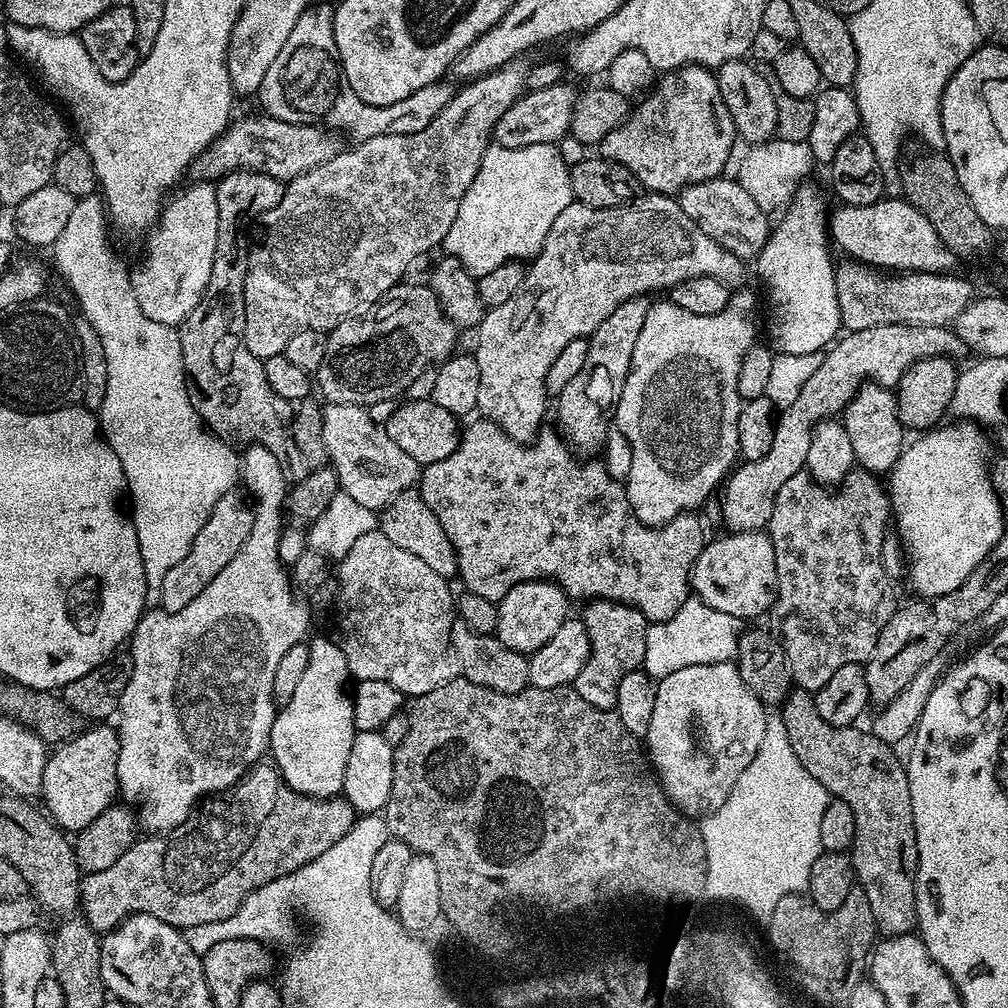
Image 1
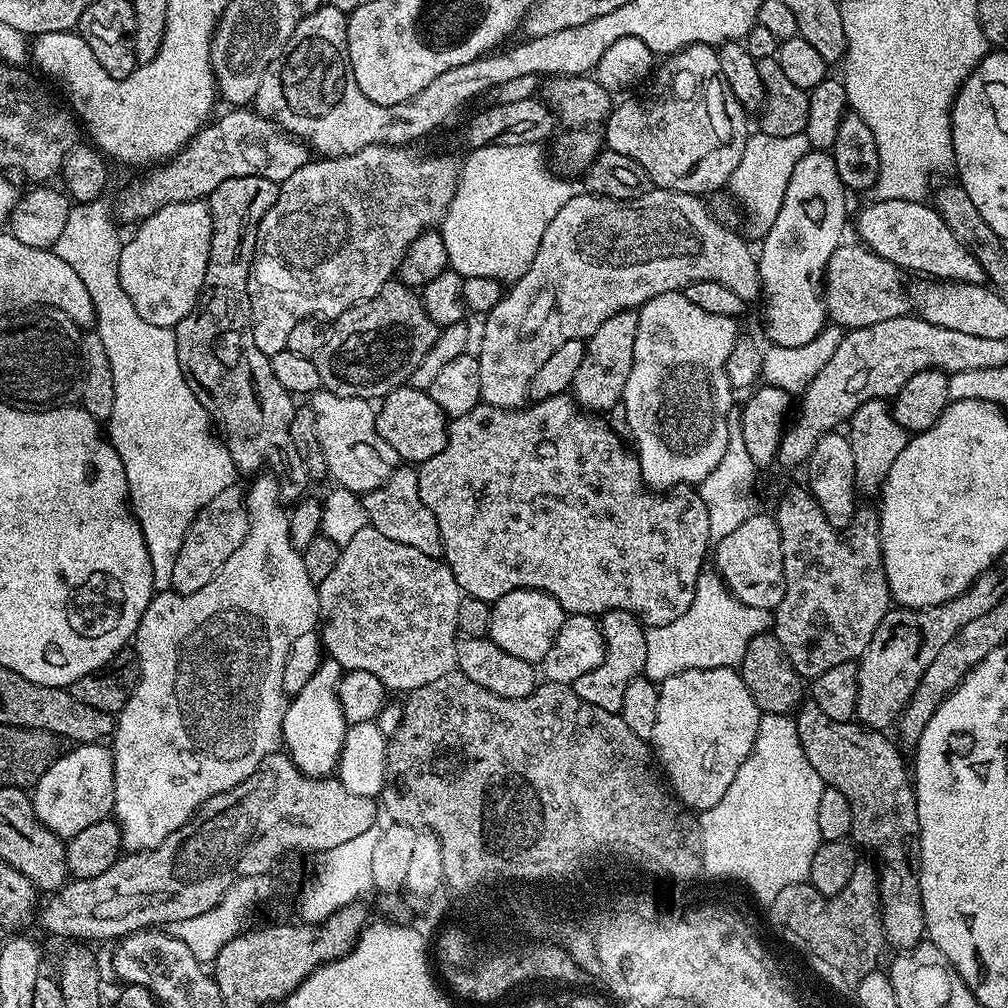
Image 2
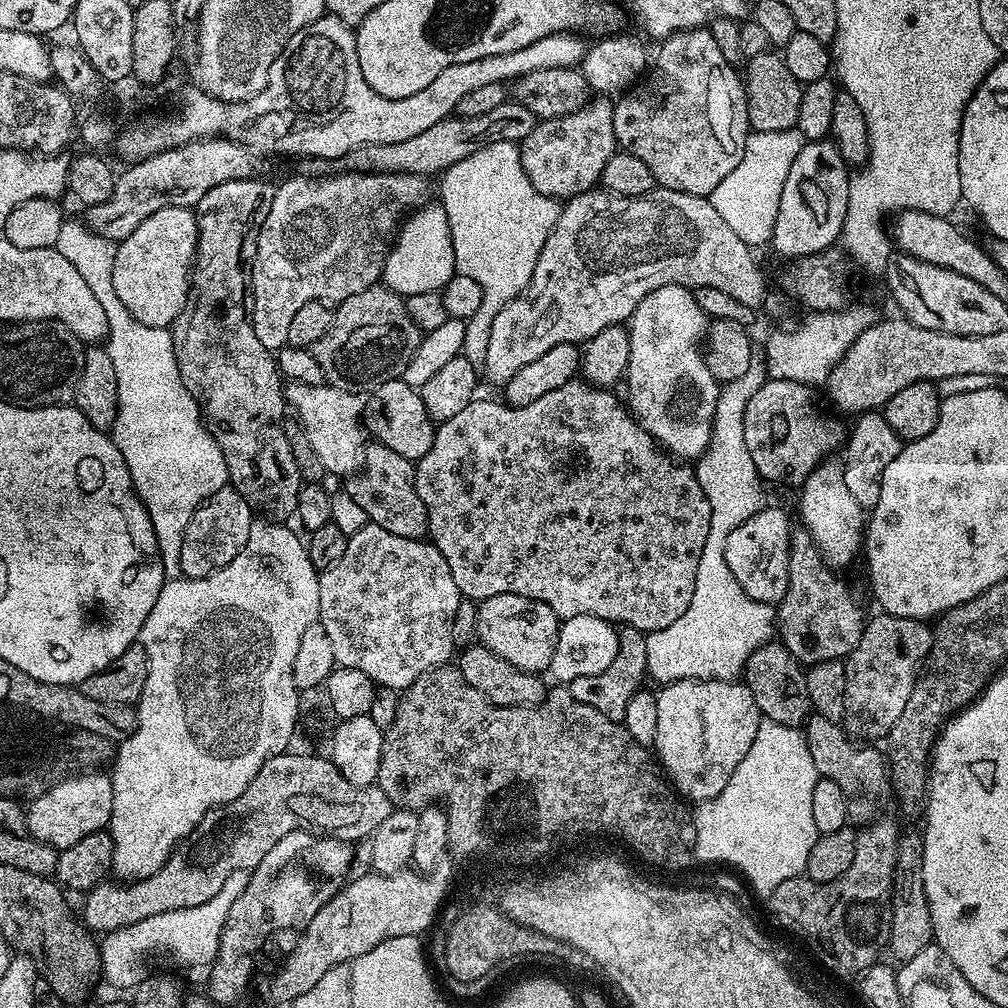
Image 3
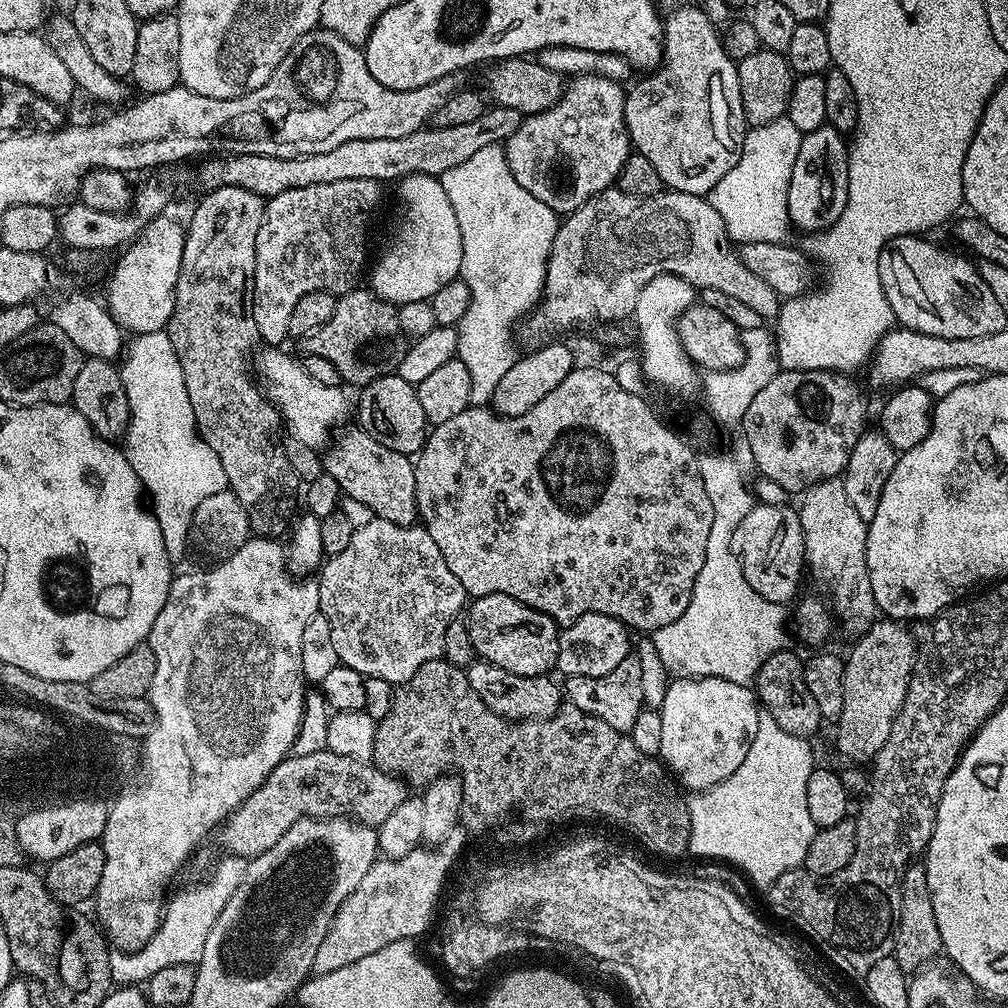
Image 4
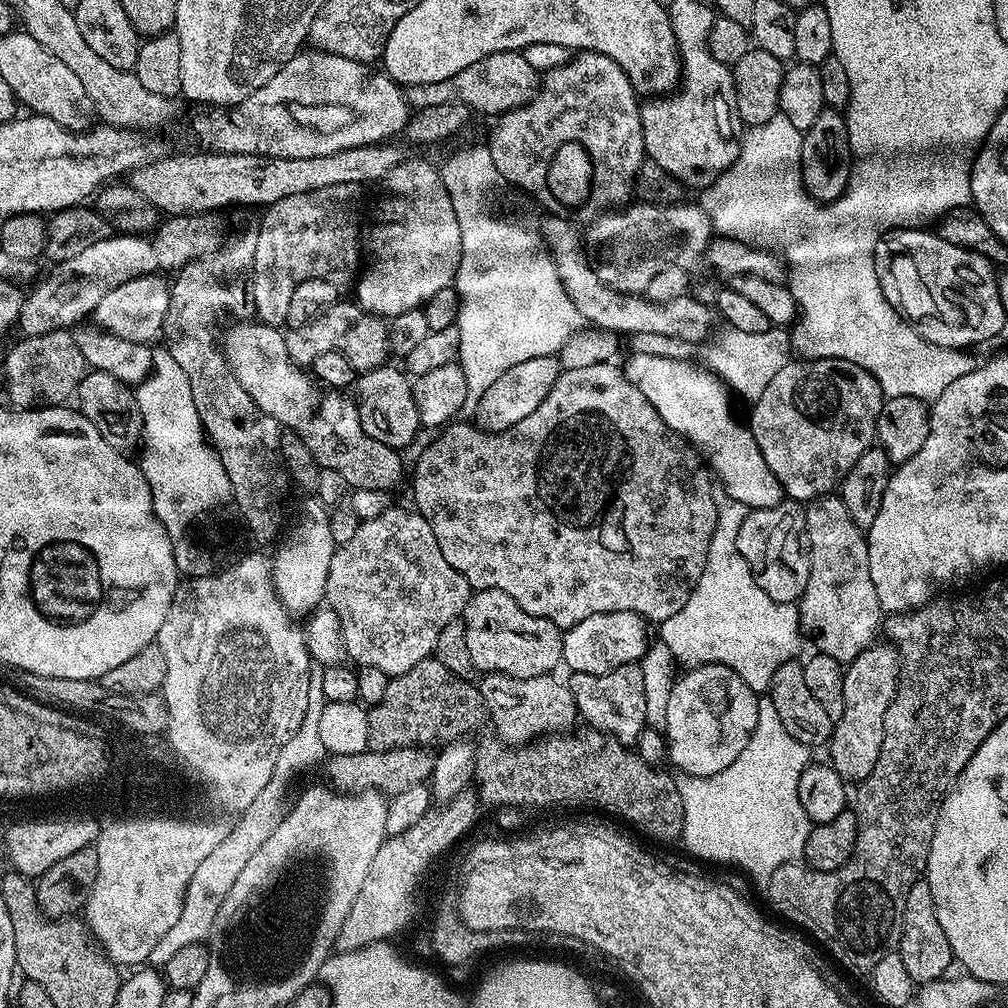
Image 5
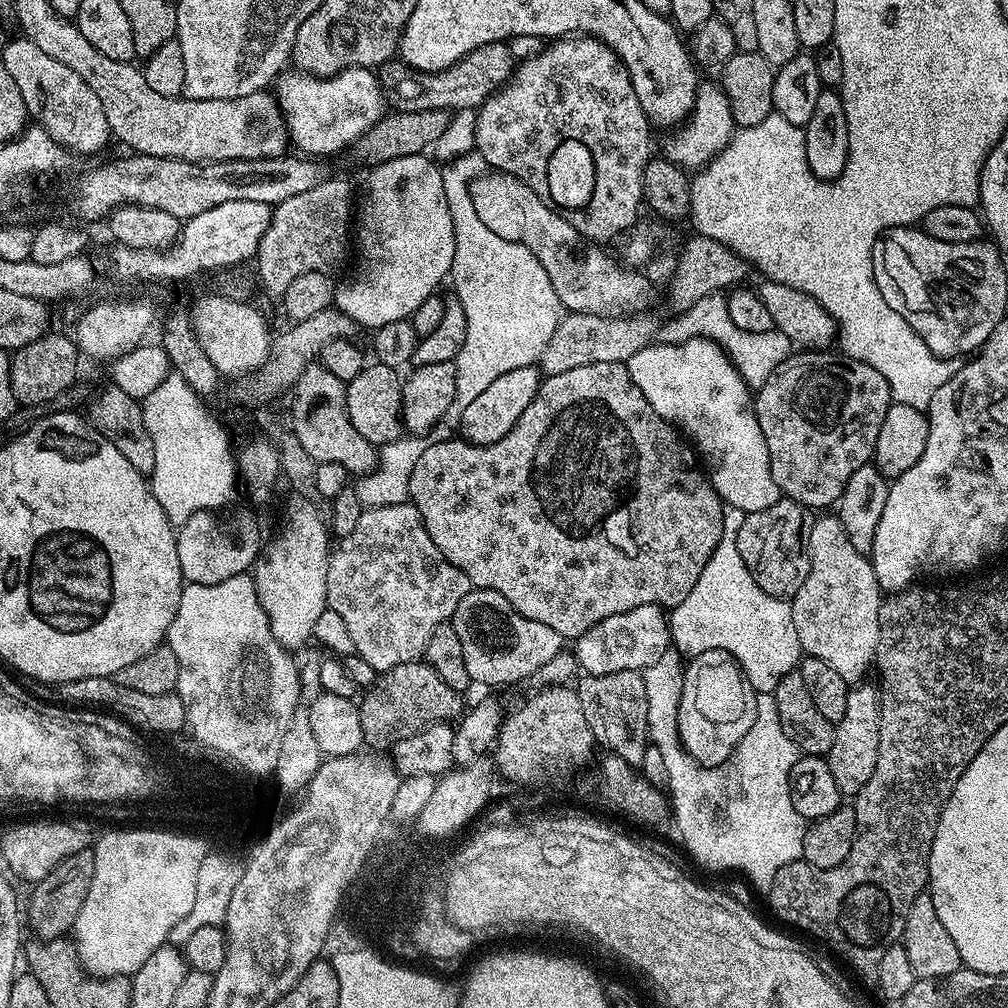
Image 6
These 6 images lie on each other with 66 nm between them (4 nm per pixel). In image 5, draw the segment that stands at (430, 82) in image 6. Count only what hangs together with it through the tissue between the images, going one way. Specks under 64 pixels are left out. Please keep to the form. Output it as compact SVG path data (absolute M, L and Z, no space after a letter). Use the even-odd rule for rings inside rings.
M517 50L486 54L478 58L474 66L466 66L466 70L454 74L449 80L411 85L406 95L413 109L438 106L442 102L462 102L471 108L473 113L485 112L486 115L492 116L491 118L496 118L511 108L530 102L541 83L541 73L536 72L530 62L526 62L523 51Z

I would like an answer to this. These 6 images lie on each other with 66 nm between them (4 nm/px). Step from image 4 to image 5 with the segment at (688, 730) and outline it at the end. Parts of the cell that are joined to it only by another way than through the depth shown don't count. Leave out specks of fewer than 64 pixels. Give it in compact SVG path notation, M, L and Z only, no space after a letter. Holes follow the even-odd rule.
M721 664L689 668L673 684L666 702L662 731L668 741L667 759L686 776L718 774L746 750L746 742L750 742L757 722L757 693L752 692L734 670Z

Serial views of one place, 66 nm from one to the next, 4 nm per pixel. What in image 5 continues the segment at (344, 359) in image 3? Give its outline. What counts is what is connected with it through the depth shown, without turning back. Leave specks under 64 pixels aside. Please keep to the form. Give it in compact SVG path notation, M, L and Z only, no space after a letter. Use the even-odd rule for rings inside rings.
M337 299L336 304L327 308L320 316L284 332L286 354L292 356L295 364L311 366L318 354L337 352L359 374L381 367L387 361L384 359L389 359L388 325L385 317L375 316L373 312L367 312L359 304L348 300Z

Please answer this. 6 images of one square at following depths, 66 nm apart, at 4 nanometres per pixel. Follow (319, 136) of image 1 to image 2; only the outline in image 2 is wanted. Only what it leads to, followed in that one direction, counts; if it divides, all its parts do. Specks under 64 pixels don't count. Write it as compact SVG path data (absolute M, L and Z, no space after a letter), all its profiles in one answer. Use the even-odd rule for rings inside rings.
M236 106L221 120L216 118L205 124L177 156L153 167L141 184L130 185L121 194L120 201L115 201L114 212L119 219L121 216L124 220L142 222L150 214L162 210L162 206L204 200L230 178L261 176L282 182L309 159L310 149L303 140L297 140L251 107Z

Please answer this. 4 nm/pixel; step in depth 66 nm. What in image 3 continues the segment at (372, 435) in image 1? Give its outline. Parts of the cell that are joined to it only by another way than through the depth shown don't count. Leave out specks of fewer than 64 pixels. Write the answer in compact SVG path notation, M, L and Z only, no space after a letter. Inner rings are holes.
M327 382L322 386L289 383L284 399L291 411L293 408L300 415L298 423L310 442L310 450L322 461L325 473L348 478L361 471L366 447L366 429L362 423L366 400L361 393L334 388Z

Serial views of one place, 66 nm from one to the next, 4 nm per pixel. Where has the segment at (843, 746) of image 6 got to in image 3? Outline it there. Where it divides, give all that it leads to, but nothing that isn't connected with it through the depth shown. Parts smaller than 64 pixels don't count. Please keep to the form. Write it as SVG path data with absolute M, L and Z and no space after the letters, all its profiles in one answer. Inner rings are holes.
M879 615L865 623L858 646L846 658L846 714L842 727L857 742L880 742L892 731L932 652L934 632L925 621Z

